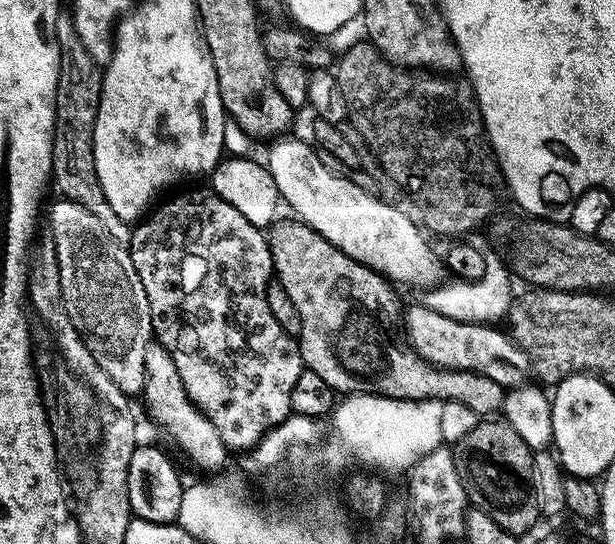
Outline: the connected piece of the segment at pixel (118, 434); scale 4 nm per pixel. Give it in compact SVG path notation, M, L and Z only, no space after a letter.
M43 234L38 237L34 245L28 271L28 301L32 311L42 317L47 318L47 325L51 330L55 330L56 337L59 338L59 346L63 346L63 356L67 358L67 363L71 364L71 369L76 369L81 375L85 375L94 385L102 388L102 395L109 402L111 417L109 422L115 422L115 426L107 428L107 442L100 450L127 450L127 460L133 456L133 452L139 445L137 439L137 422L129 406L130 399L117 388L113 380L105 376L105 372L92 358L92 354L85 348L80 334L73 326L67 311L65 310L64 298L61 296L61 272L57 261L56 242L50 234Z

